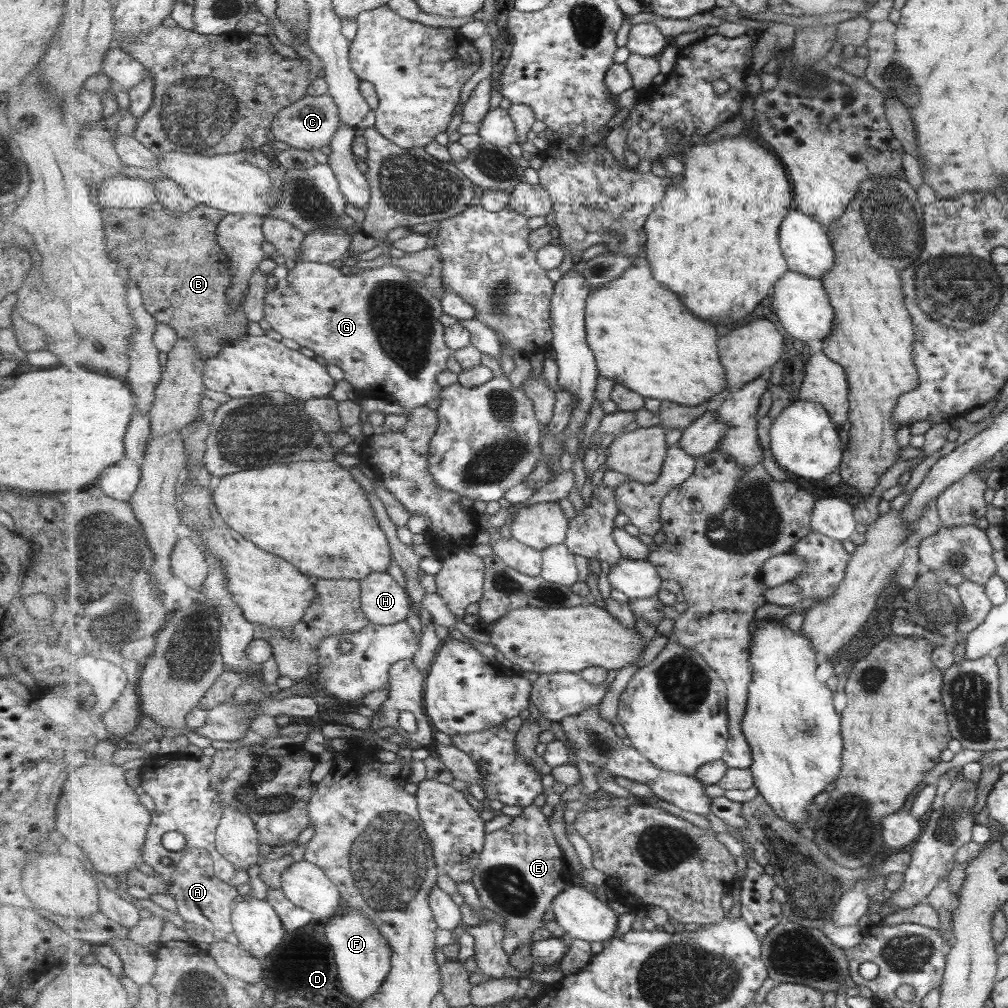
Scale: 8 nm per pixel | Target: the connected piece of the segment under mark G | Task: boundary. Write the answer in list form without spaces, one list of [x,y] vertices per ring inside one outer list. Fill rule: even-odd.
[[[302,261],[297,263],[293,269],[289,271],[287,276],[279,279],[275,288],[265,294],[264,299],[264,316],[270,326],[283,338],[290,338],[301,347],[311,349],[315,354],[321,356],[328,364],[335,364],[344,371],[344,380],[349,382],[352,388],[357,392],[361,390],[361,394],[365,392],[365,396],[381,396],[381,400],[399,403],[409,412],[413,409],[427,406],[429,402],[440,398],[441,391],[444,389],[439,386],[437,376],[447,370],[448,362],[453,354],[452,348],[446,343],[446,327],[441,324],[441,316],[443,316],[444,308],[441,305],[440,298],[433,294],[425,283],[415,281],[409,278],[400,266],[393,265],[389,262],[382,262],[382,267],[373,269],[362,269],[360,272],[351,276],[345,276],[339,268],[334,268],[331,264],[321,264],[320,262]]]

